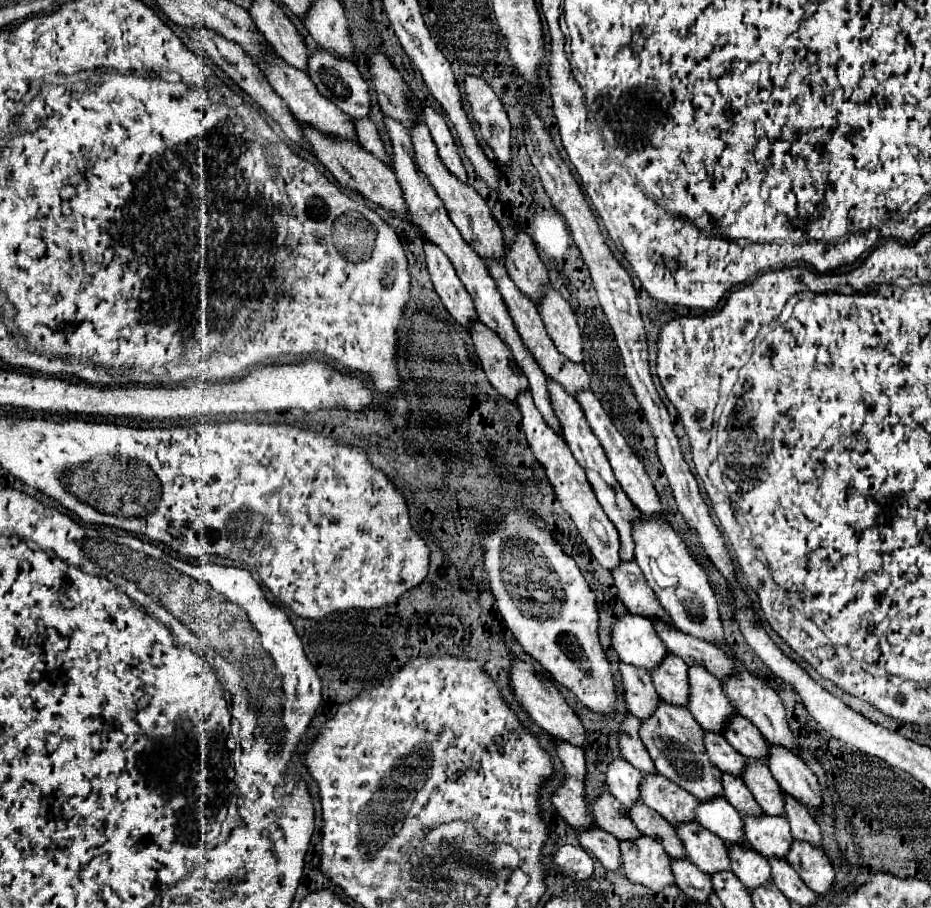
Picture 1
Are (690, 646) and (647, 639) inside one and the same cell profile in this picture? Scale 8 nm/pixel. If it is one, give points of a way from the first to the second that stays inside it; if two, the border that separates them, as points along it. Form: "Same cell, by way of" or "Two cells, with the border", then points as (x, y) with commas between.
Two cells, with the border (649, 618), (649, 620), (653, 623), (653, 626), (655, 627), (656, 633), (658, 634), (660, 641), (664, 643), (666, 649), (669, 652)

